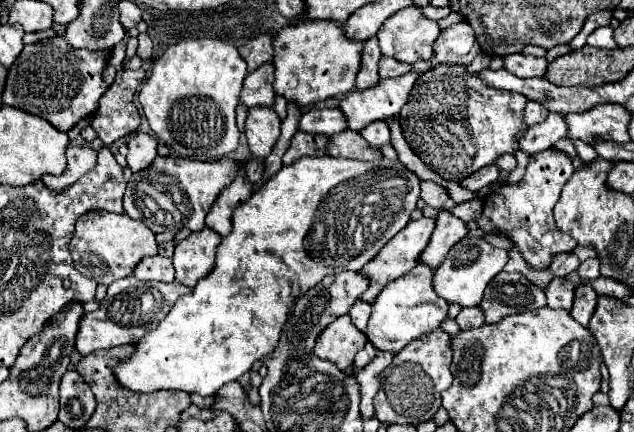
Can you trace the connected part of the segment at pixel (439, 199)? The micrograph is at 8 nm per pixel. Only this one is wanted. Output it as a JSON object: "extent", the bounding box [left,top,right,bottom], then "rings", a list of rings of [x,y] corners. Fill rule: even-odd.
{"extent":[421,181,455,211],"rings":[[[421,181],[421,199],[435,207],[437,211],[449,211],[451,207],[455,207],[453,199],[447,195],[447,191],[443,191],[443,187],[439,187],[437,183],[431,183],[431,181]]]}

